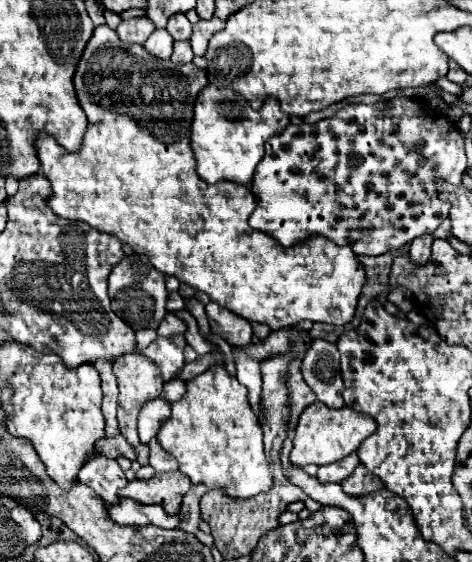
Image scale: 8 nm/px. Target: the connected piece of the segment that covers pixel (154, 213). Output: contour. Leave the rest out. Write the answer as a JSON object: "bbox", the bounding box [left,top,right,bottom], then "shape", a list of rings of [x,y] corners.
{"bbox":[36,26,364,330],"shape":[[[96,26],[74,74],[76,96],[88,116],[80,150],[68,154],[66,148],[56,144],[54,136],[44,132],[36,138],[40,170],[52,184],[52,194],[46,198],[48,208],[62,218],[84,220],[92,228],[116,236],[132,246],[134,252],[144,254],[162,274],[176,276],[180,282],[206,292],[234,314],[266,324],[272,330],[288,328],[302,320],[350,322],[364,284],[364,270],[352,248],[336,246],[324,236],[310,236],[308,244],[284,248],[272,236],[248,226],[248,216],[254,210],[250,188],[230,180],[206,184],[198,178],[190,146],[190,126],[196,96],[206,84],[206,74],[194,64],[156,60],[144,46],[124,44],[112,28]]]}

